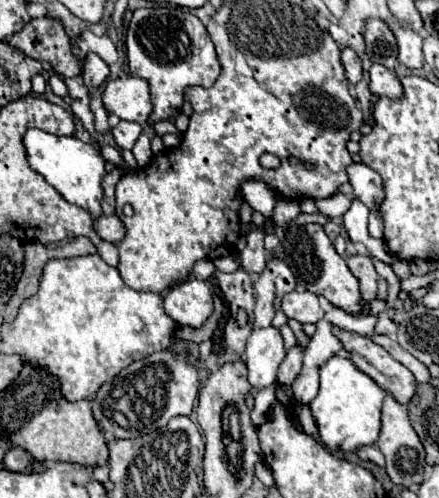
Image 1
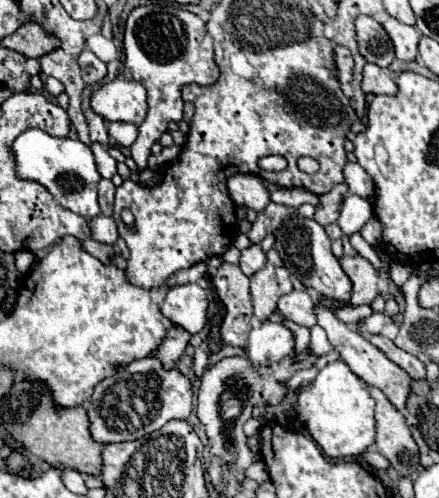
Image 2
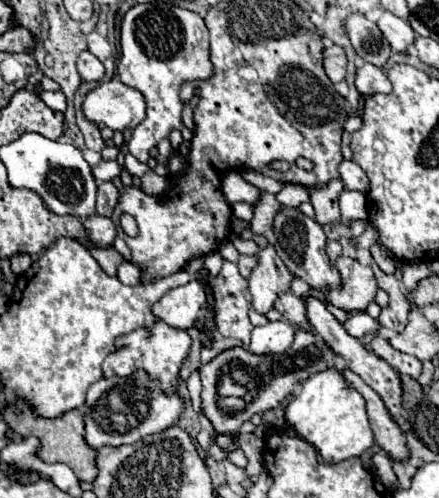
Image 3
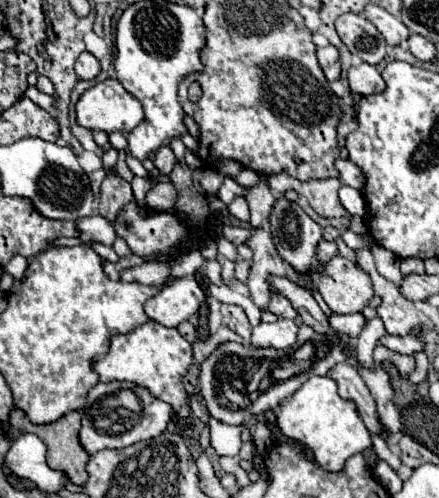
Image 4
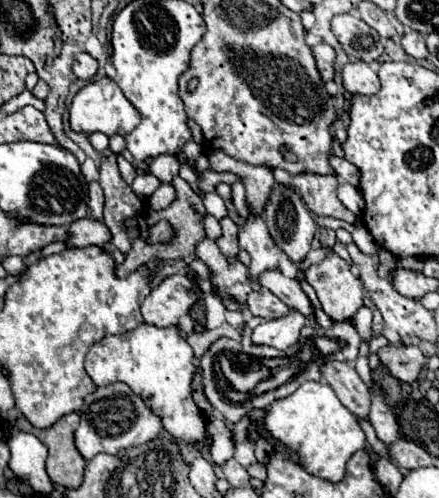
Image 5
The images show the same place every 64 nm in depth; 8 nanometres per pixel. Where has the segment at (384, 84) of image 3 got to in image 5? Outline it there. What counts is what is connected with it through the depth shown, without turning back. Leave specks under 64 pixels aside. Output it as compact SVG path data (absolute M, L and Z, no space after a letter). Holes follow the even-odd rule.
M366 62L346 64L342 70L342 80L350 94L376 94L380 90L378 74Z

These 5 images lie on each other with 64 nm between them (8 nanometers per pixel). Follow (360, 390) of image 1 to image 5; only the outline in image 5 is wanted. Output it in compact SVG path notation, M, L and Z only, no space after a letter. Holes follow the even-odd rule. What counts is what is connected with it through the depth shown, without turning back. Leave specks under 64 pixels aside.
M304 382L294 394L284 400L276 400L264 418L266 430L288 446L294 460L302 462L308 472L324 476L326 480L340 482L344 478L344 466L348 458L366 446L366 436L356 416L342 406L334 390L326 382Z

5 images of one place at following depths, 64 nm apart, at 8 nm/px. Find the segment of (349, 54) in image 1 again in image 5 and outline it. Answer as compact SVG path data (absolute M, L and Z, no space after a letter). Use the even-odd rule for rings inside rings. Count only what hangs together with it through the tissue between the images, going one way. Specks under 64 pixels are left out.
M318 44L312 50L314 50L314 58L316 58L316 64L318 64L322 80L324 82L332 80L334 78L334 58L336 58L334 48L328 46L328 44Z

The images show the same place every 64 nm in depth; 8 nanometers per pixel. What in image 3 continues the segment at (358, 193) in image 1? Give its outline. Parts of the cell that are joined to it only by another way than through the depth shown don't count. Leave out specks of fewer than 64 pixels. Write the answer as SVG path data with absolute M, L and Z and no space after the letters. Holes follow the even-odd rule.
M344 160L340 164L338 172L340 172L340 178L342 178L342 182L348 190L356 190L356 192L362 192L362 194L366 194L370 190L370 180L356 162Z

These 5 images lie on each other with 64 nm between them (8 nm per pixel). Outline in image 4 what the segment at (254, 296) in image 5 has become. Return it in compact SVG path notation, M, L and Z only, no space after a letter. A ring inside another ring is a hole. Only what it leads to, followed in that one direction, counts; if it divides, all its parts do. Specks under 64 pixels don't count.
M282 294L272 296L272 304L268 304L268 310L278 314L278 316L282 316L282 318L290 318L290 320L298 318L298 312L294 310L292 302L286 296L282 296Z

